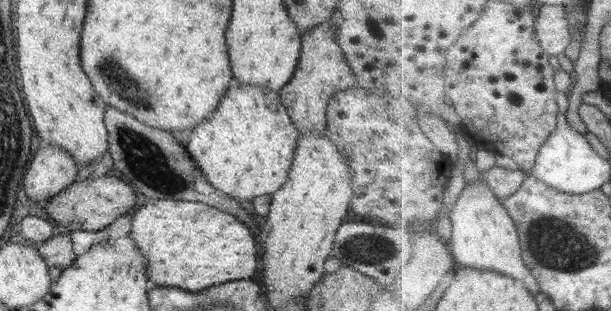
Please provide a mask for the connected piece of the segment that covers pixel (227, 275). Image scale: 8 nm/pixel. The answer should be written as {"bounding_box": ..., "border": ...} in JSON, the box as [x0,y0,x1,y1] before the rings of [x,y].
{"bounding_box":[130,199,260,292],"border":[[[179,199],[148,200],[134,213],[130,238],[136,240],[136,245],[148,258],[146,274],[151,286],[180,287],[186,291],[197,292],[216,283],[250,279],[258,271],[260,250],[256,235],[234,215],[226,211],[218,211],[204,203]]]}

